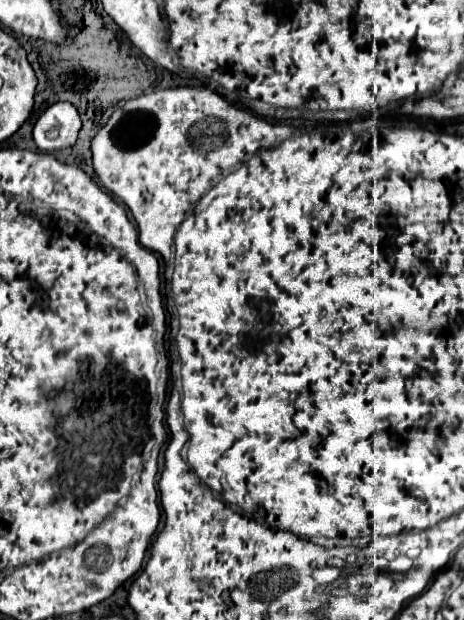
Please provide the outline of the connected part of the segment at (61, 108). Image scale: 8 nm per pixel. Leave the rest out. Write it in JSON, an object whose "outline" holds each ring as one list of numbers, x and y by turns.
{"outline":[[55,102,33,126,33,140,41,152,73,146,81,130,81,118,71,102]]}

